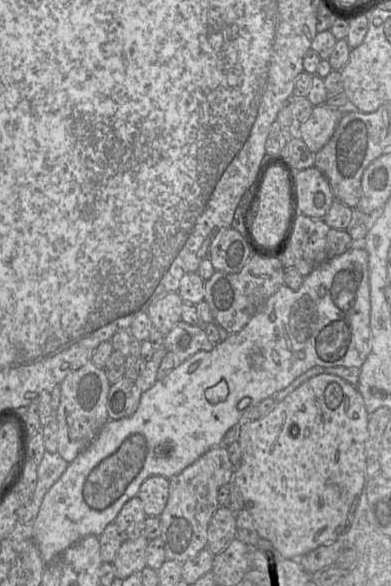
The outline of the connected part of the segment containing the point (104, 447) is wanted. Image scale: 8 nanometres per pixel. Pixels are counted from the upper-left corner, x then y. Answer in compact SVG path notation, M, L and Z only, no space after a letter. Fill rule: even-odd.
M355 244L343 254L336 256L320 266L316 267L310 274L304 277L304 281L298 290L293 290L286 285L281 286L250 319L242 330L237 333L229 333L229 336L215 345L210 351L200 351L172 369L162 379L145 391L140 399L135 413L129 417L119 420L109 420L99 431L91 444L84 449L72 462L70 462L61 475L44 496L38 515L33 522L34 542L39 549L45 564L52 562L66 549L76 544L82 538L94 535L99 537L106 526L114 523L117 515L124 504L131 498L136 497L139 489L149 477L160 476L171 479L186 467L195 462L209 449L219 446L225 434L240 423L242 416L251 408L266 398L289 386L297 377L312 367L356 367L360 368L365 362L371 350L370 329L370 283L369 283L369 256L362 245Z

